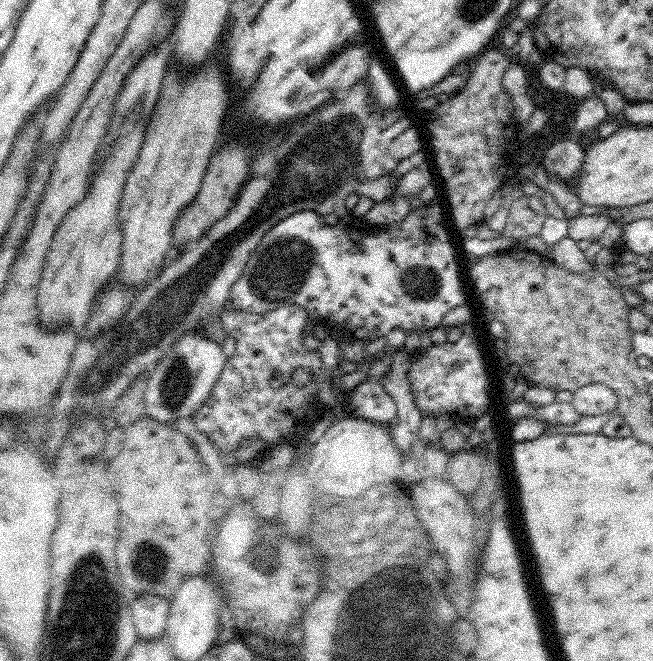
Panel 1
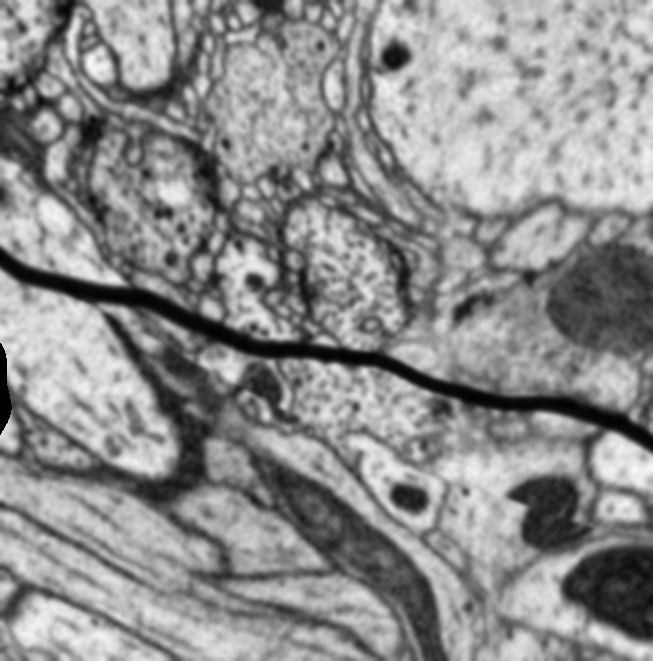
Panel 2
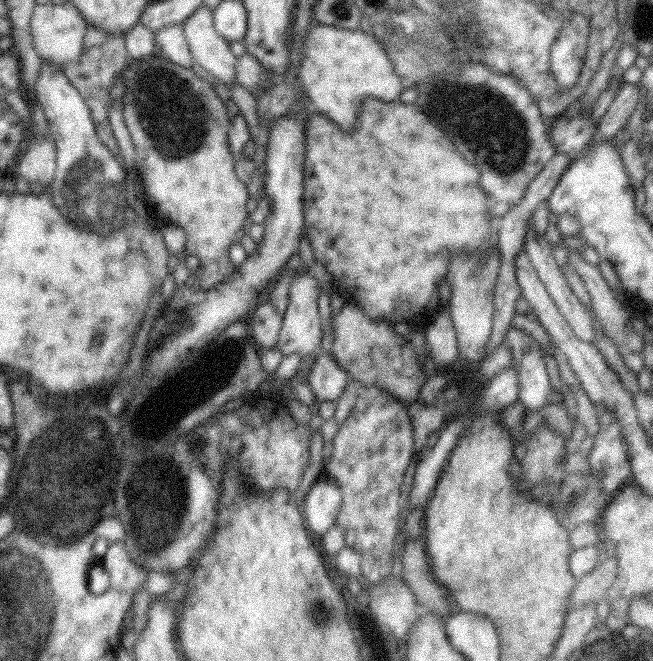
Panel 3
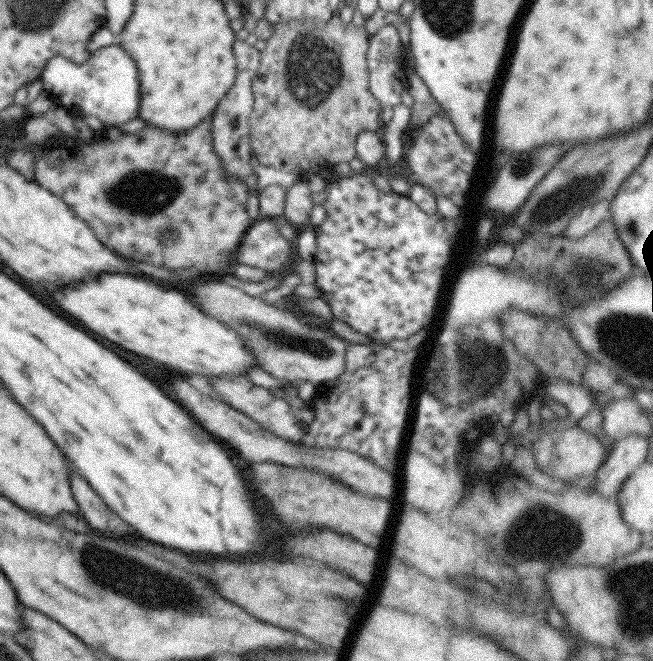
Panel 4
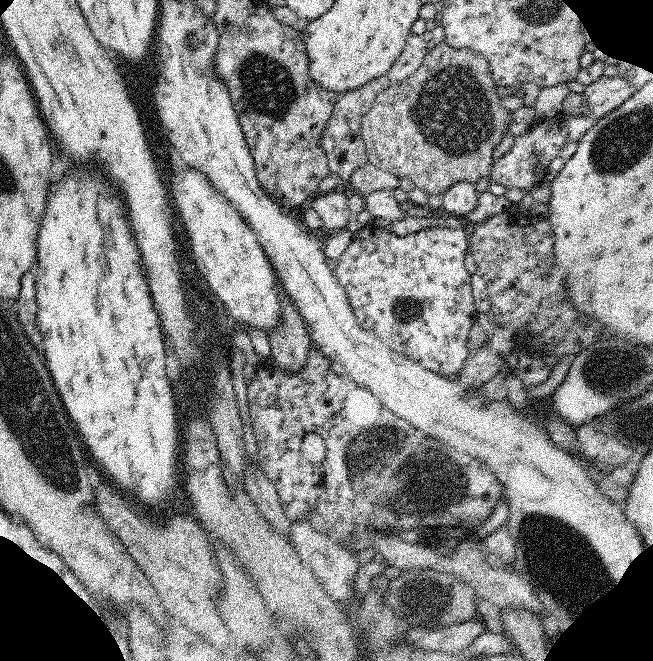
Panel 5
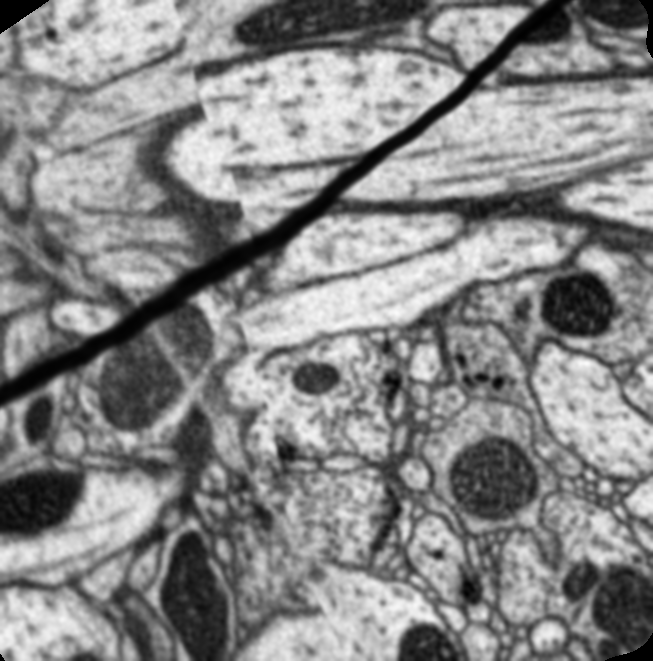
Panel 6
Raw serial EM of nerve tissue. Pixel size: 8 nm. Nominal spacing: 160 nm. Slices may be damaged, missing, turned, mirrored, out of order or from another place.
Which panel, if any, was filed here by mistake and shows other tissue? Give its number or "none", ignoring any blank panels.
3

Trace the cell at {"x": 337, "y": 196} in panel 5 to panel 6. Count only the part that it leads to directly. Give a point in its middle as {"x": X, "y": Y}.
{"x": 426, "y": 362}

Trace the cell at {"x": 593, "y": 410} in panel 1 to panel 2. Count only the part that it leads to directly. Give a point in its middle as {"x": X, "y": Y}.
{"x": 334, "y": 87}

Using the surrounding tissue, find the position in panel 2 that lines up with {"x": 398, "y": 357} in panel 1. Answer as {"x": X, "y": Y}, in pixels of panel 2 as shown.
{"x": 333, "y": 318}

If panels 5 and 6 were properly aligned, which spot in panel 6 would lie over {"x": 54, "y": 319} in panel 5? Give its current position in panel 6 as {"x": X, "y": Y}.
{"x": 415, "y": 68}

